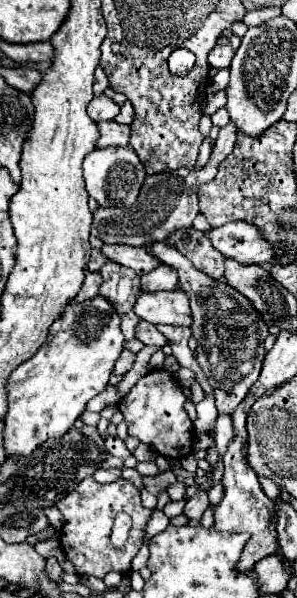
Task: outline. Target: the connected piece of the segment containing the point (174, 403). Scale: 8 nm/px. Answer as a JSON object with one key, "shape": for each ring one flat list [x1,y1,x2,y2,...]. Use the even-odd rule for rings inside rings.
{"shape":[[154,369,138,379,138,383,130,389,130,393,118,403,118,409,128,423,128,435,140,439,140,443,150,445,160,455,170,459,182,459,192,451,192,435,194,425,184,411,186,395,182,393,180,383,172,377,172,373,164,369]]}

